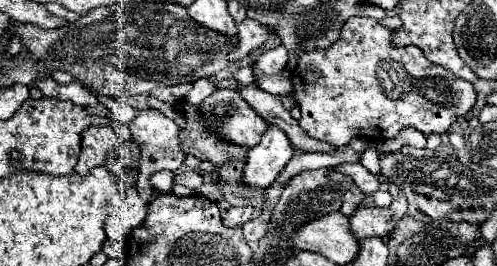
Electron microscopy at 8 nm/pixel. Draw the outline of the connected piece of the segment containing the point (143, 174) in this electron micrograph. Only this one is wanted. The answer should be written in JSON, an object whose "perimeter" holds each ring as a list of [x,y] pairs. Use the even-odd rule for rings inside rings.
{"perimeter":[[[144,109],[144,111],[138,111],[136,117],[132,119],[130,131],[132,131],[132,139],[136,141],[136,145],[140,149],[138,193],[148,203],[148,195],[150,195],[148,177],[150,177],[150,173],[156,173],[156,171],[162,171],[162,169],[176,171],[184,161],[184,153],[182,153],[180,143],[178,143],[178,125],[158,109]]]}

